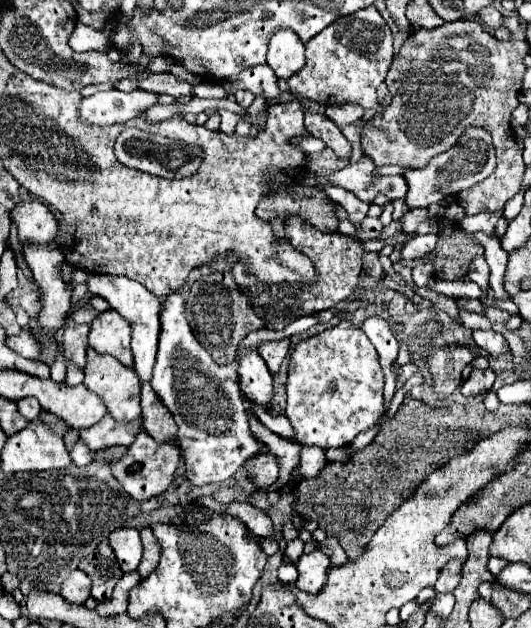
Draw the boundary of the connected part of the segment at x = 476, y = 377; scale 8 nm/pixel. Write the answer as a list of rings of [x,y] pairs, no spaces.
[[[487,367],[487,369],[473,369],[473,373],[469,375],[469,379],[463,383],[461,393],[463,395],[483,393],[483,391],[487,391],[487,389],[493,387],[495,379],[497,379],[497,375],[495,375],[495,371],[491,367]]]

